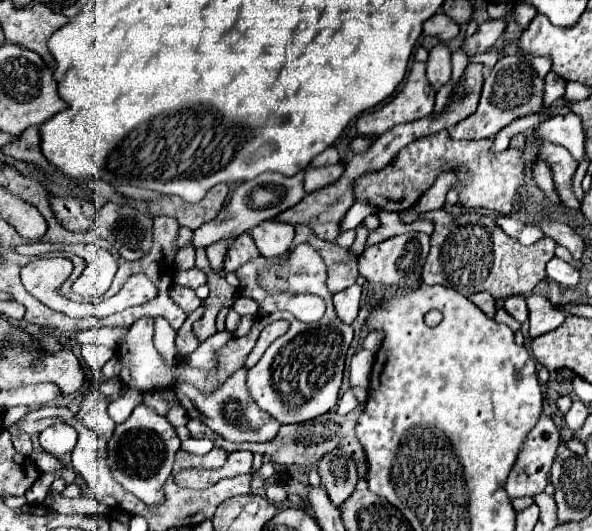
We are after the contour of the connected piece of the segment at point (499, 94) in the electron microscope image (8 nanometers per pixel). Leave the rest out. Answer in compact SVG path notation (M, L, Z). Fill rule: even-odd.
M522 54L502 56L496 62L496 66L492 68L490 76L484 80L478 110L474 114L470 114L470 118L464 118L462 122L454 124L448 130L448 134L452 138L464 138L464 140L494 138L504 126L508 126L516 118L522 118L532 112L540 112L542 110L542 92L544 92L544 80L534 76L528 60Z

